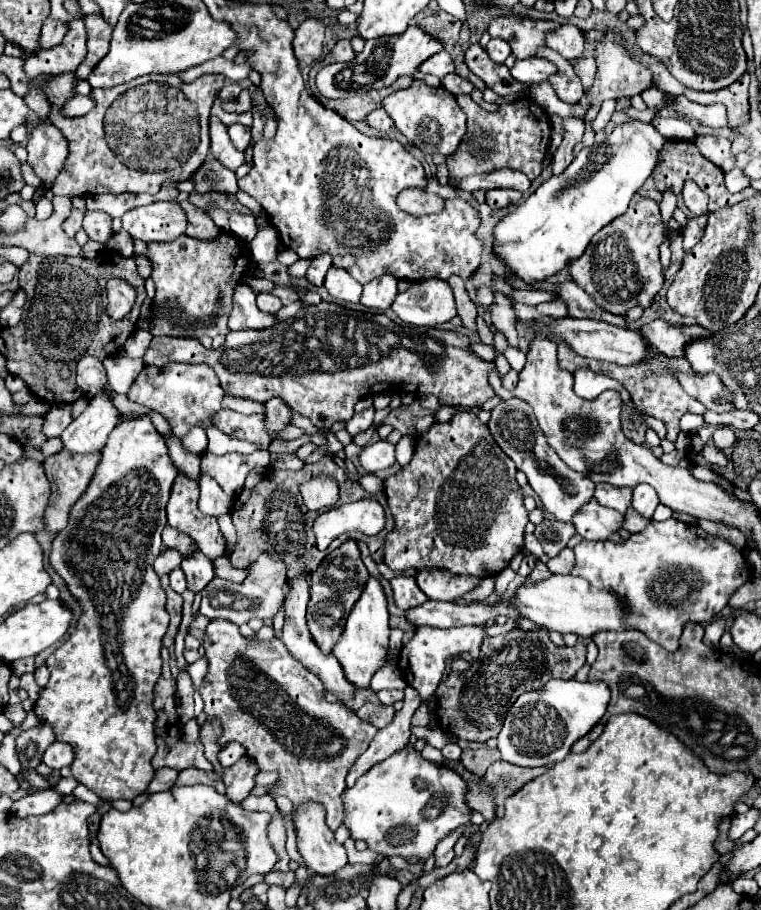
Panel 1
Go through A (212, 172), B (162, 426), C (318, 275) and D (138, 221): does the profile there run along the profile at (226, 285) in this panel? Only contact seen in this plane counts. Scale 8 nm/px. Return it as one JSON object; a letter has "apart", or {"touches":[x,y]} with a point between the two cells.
{"A":"apart","B":"apart","C":"apart","D":{"touches":[167,240]}}

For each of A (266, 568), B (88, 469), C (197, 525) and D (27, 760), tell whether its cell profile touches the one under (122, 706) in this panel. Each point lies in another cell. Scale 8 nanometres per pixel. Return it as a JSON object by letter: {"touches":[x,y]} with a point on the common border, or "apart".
{"A":"apart","B":{"touches":[84,492]},"C":{"touches":[169,498]},"D":{"touches":[52,728]}}

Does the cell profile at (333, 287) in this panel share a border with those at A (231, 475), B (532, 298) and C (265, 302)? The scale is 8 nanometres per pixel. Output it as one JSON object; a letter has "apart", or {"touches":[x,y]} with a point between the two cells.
{"A":"apart","B":"apart","C":"apart"}

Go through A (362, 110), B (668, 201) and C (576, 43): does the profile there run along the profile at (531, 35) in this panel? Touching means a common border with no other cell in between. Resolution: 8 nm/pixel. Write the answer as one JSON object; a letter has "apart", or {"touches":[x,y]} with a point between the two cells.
{"A":"apart","B":"apart","C":{"touches":[551,33]}}

